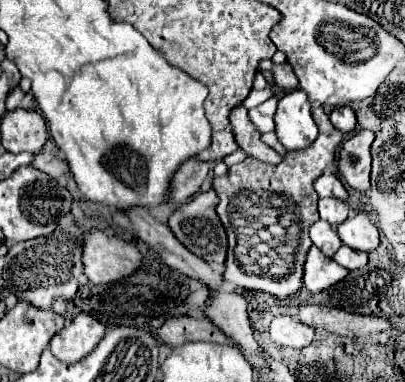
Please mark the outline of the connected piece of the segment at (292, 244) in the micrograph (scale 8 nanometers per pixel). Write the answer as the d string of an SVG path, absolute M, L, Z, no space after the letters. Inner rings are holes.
M314 108L312 118L318 126L318 138L312 146L288 152L278 166L264 164L256 158L244 158L230 166L226 176L214 178L212 182L220 198L216 214L228 232L224 280L242 288L268 292L280 300L296 294L302 286L302 266L312 246L308 228L318 220L318 194L312 184L334 160L336 148L342 142L342 132L330 124L322 108Z

